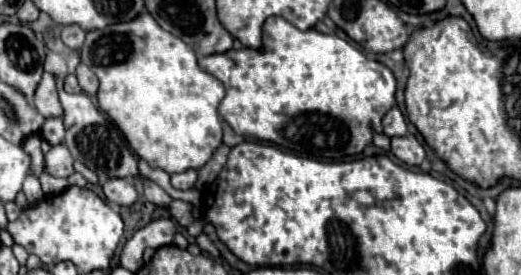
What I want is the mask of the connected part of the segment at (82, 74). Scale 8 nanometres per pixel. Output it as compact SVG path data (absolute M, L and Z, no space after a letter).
M79 64L77 72L75 72L77 80L79 80L79 86L83 88L83 92L87 92L89 96L95 96L97 94L97 88L99 88L99 80L97 76L85 66L85 64Z

